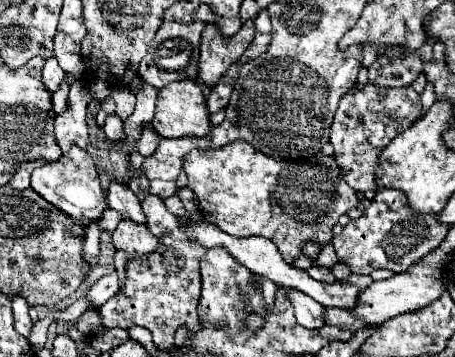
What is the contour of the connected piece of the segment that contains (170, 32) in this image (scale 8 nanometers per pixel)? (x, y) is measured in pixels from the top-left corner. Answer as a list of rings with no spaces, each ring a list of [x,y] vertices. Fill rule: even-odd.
[[[163,22],[157,30],[151,48],[147,50],[145,58],[139,64],[139,76],[149,82],[153,88],[163,88],[169,82],[191,78],[195,80],[199,70],[199,40],[205,24],[193,22],[193,24],[179,24],[179,22]]]

